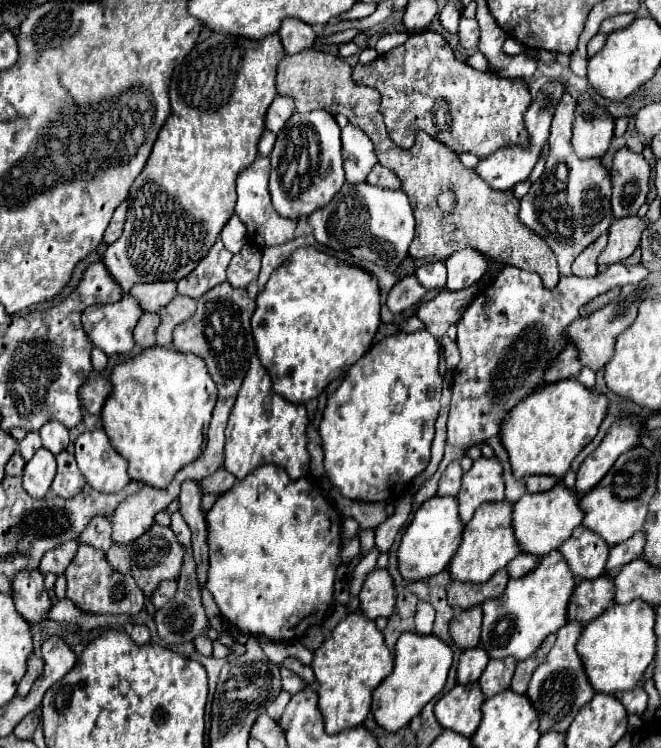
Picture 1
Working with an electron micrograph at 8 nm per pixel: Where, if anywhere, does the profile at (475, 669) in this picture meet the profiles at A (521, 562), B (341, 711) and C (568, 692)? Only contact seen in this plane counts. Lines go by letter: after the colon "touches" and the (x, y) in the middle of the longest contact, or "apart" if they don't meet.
A: apart
B: apart
C: apart

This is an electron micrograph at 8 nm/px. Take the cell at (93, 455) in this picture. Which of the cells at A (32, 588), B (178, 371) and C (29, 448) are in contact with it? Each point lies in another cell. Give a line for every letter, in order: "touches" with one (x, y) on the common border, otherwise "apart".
A: apart
B: touches (117, 452)
C: apart

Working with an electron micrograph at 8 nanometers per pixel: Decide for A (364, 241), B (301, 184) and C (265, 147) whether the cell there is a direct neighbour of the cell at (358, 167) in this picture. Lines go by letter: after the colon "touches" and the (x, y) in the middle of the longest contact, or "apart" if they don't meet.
A: touches (355, 183)
B: touches (340, 143)
C: apart

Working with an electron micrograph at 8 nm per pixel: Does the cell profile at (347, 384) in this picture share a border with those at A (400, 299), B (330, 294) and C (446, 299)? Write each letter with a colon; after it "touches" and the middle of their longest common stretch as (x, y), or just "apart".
A: apart
B: touches (360, 358)
C: touches (431, 333)

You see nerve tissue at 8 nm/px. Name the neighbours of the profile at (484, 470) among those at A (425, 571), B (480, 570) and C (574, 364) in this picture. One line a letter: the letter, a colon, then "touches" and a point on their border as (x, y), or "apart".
A: touches (458, 510)
B: touches (479, 507)
C: apart

